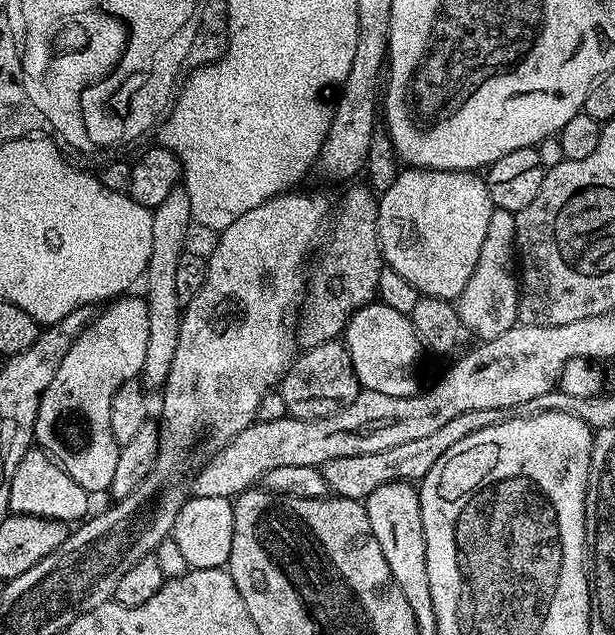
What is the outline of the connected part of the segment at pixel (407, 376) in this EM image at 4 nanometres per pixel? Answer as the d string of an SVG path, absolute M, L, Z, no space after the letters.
M381 302L365 304L347 322L344 343L350 351L359 385L365 391L389 396L413 396L419 391L420 385L414 377L414 363L420 349L418 331L410 317L400 314L400 310L392 310L392 306Z

